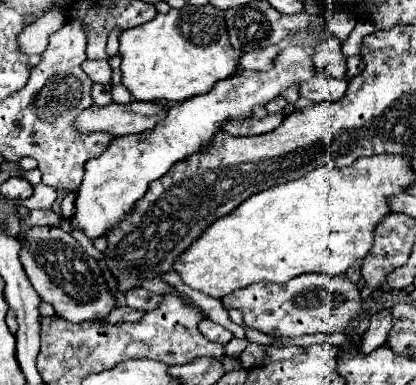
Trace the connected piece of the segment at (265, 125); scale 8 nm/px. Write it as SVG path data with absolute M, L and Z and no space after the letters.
M282 114L266 116L264 120L256 120L256 118L252 118L252 120L238 120L238 122L224 124L222 130L226 130L232 136L258 136L258 134L266 134L266 132L274 130L282 120L284 120Z

